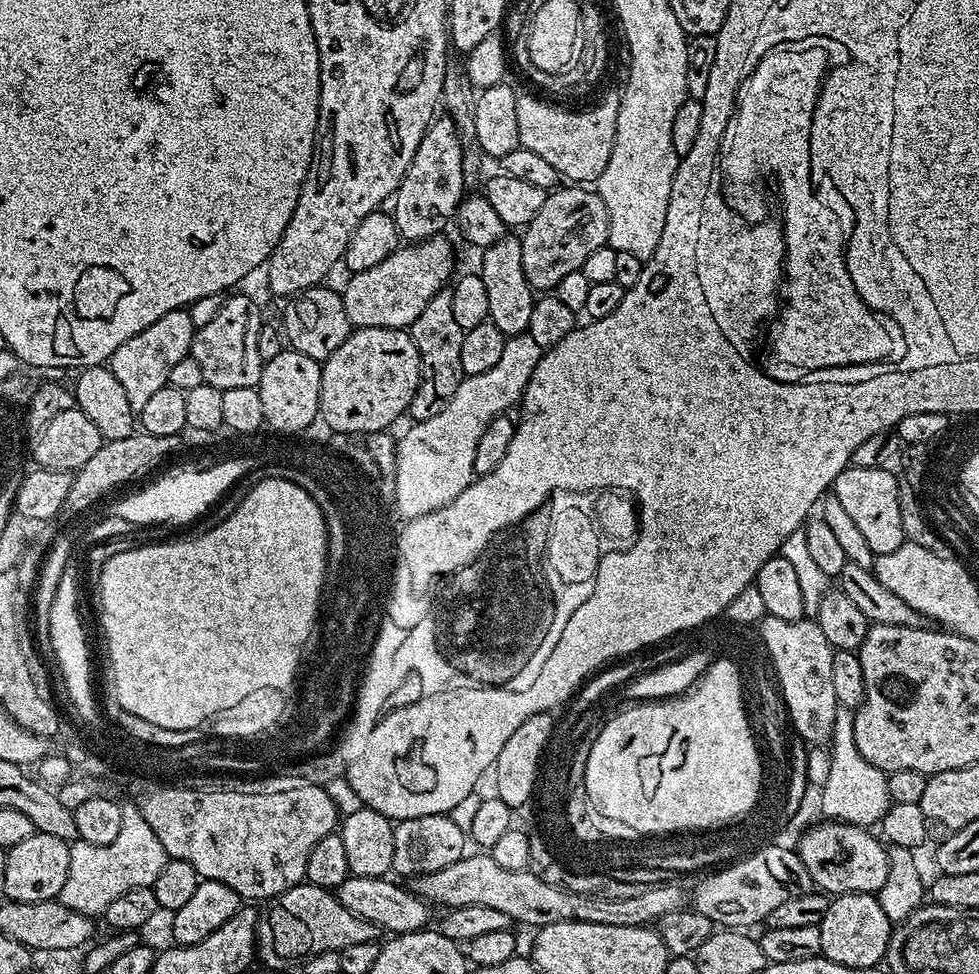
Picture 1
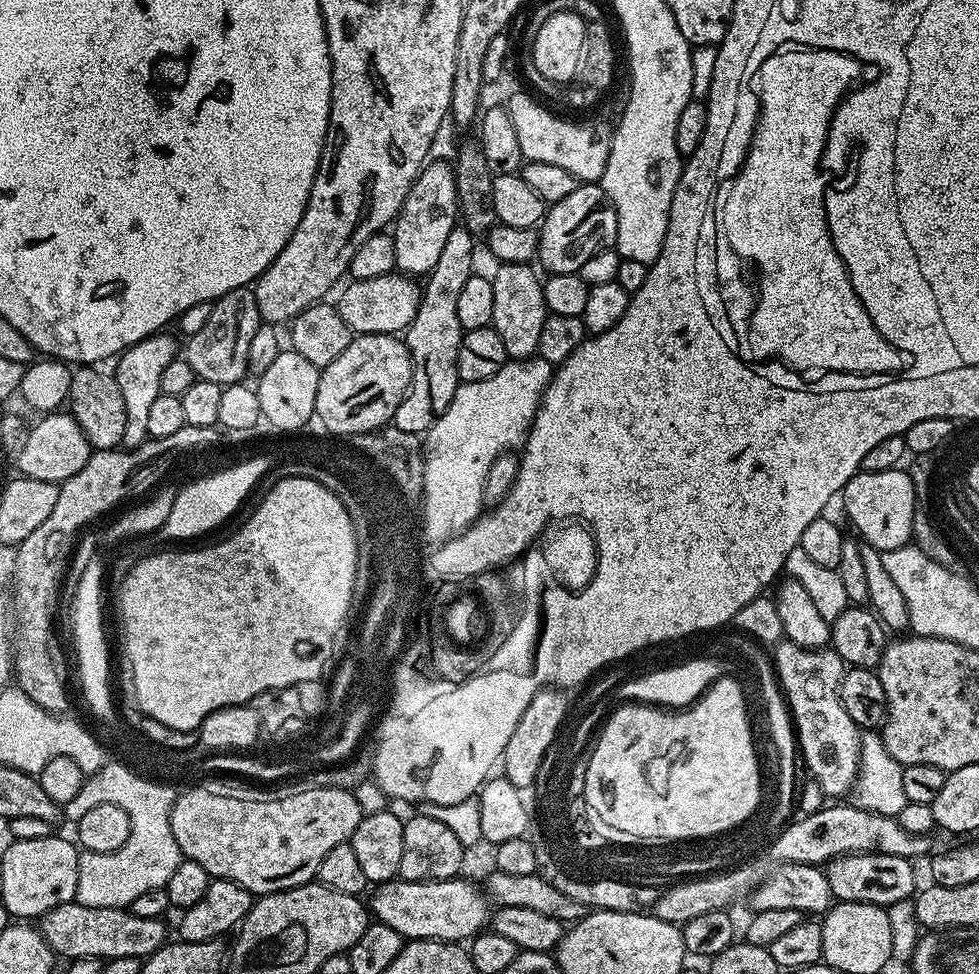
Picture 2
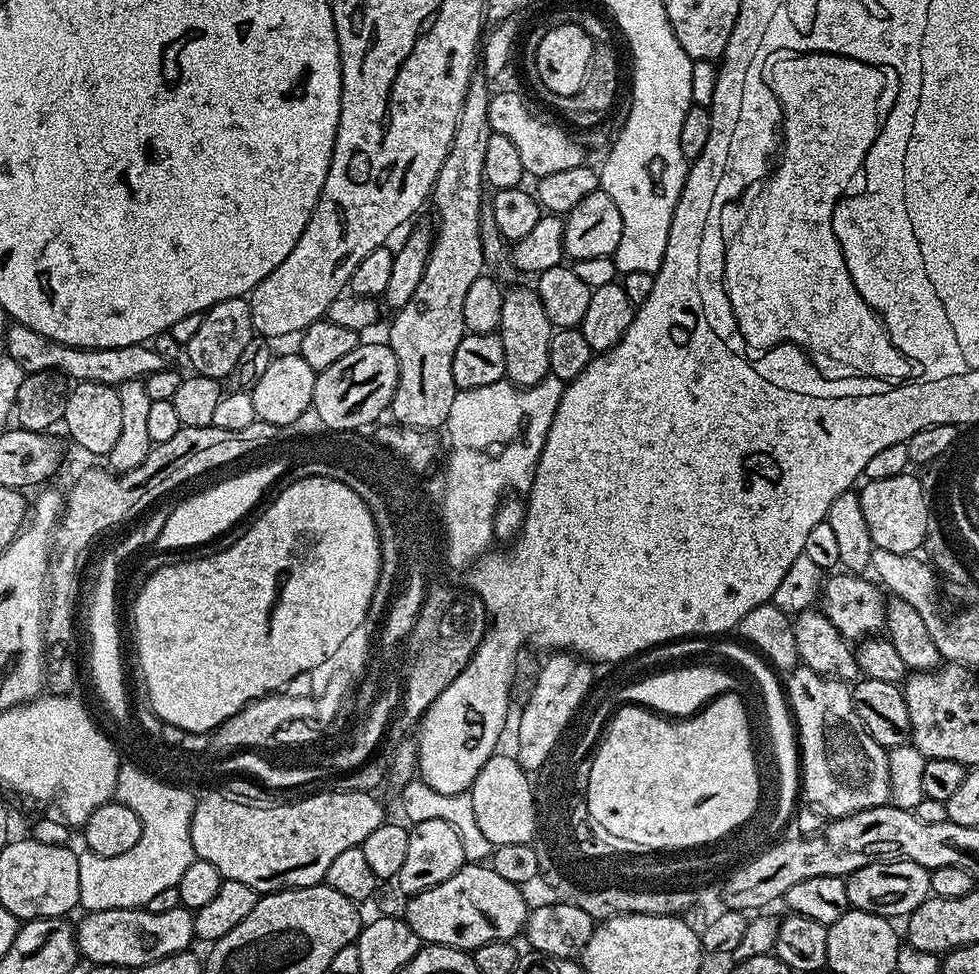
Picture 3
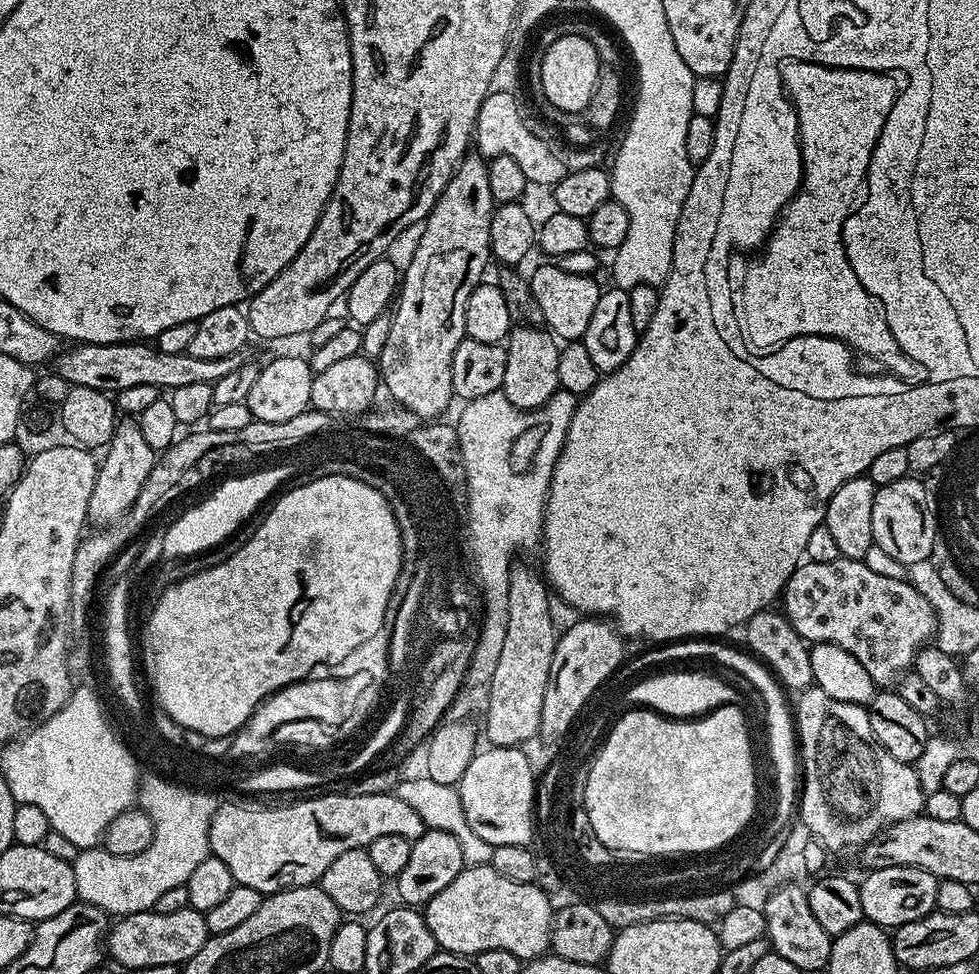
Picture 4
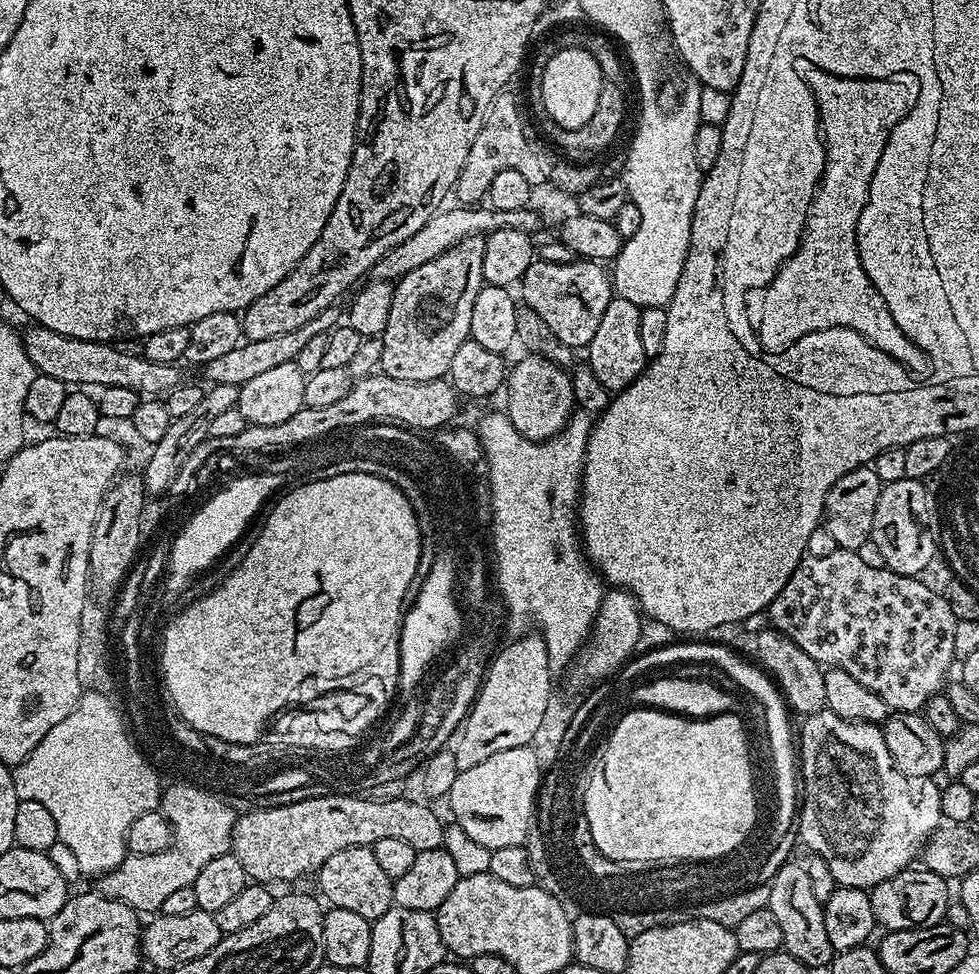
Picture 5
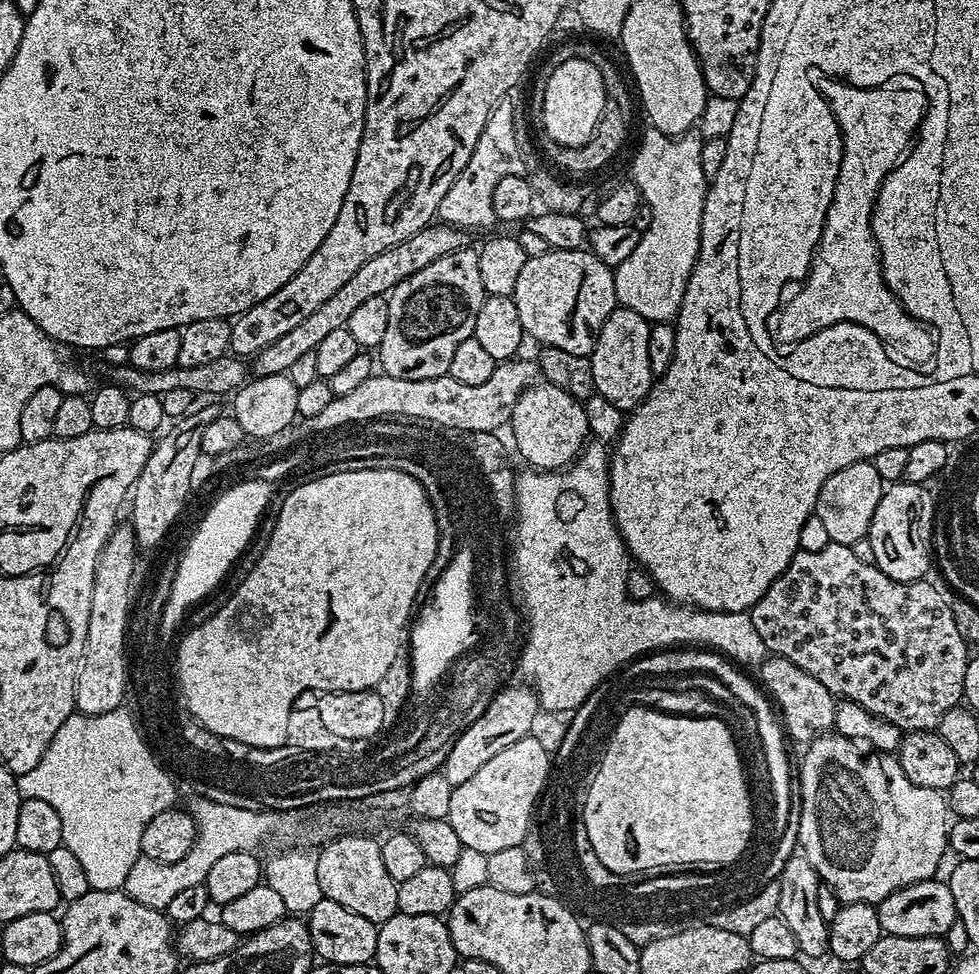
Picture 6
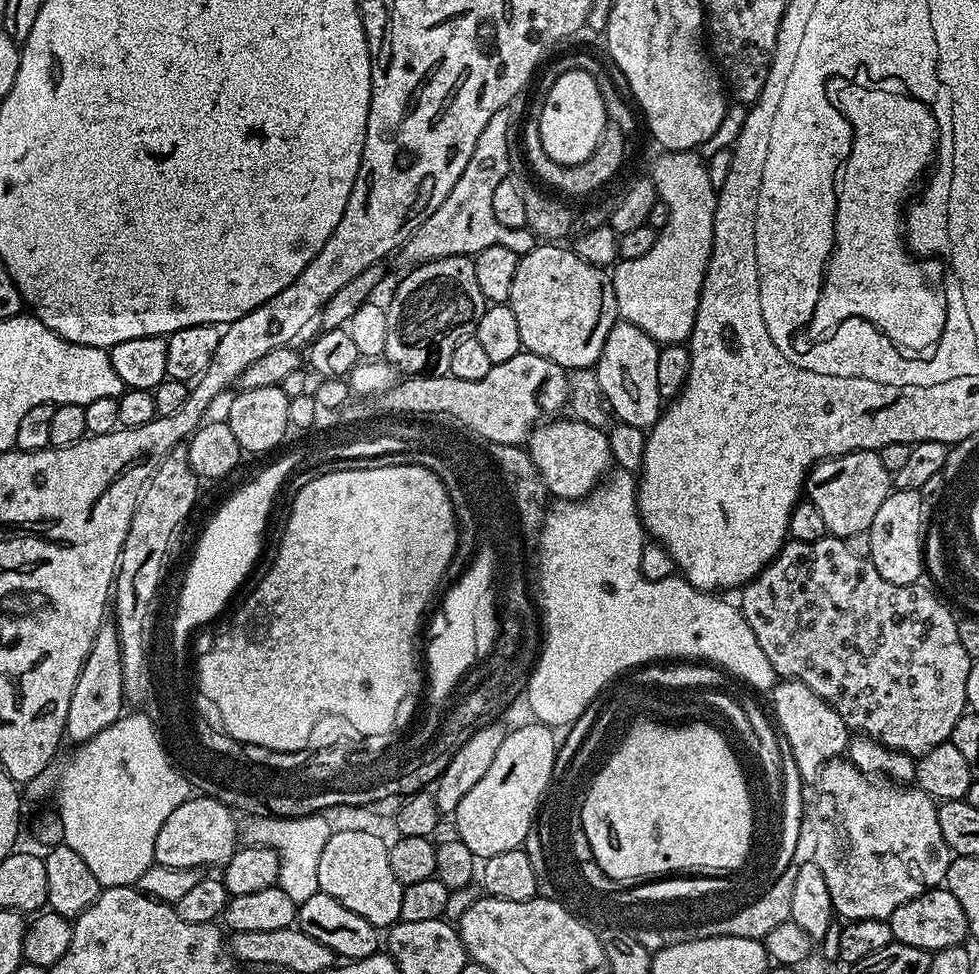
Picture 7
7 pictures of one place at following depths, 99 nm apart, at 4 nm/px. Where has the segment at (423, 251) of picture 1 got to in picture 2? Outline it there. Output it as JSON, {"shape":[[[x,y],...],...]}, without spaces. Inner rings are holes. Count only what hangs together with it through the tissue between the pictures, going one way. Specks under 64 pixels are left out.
{"shape":[[[395,270],[378,278],[352,280],[345,283],[344,286],[344,293],[340,296],[338,307],[342,314],[342,322],[346,322],[346,326],[356,334],[366,332],[403,333],[410,326],[420,305],[421,285],[413,277],[405,276]]]}

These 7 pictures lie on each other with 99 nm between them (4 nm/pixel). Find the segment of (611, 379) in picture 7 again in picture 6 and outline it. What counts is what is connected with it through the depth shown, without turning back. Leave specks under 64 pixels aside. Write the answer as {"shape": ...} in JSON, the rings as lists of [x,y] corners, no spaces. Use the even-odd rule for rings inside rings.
{"shape":[[[619,306],[613,310],[610,318],[606,318],[606,322],[602,322],[602,330],[598,334],[596,345],[590,357],[594,370],[594,386],[598,395],[606,398],[606,402],[610,402],[616,408],[621,410],[636,408],[648,397],[648,391],[652,388],[654,377],[650,370],[649,359],[651,328],[652,324],[646,318],[642,318],[642,314],[634,314],[634,310]]]}

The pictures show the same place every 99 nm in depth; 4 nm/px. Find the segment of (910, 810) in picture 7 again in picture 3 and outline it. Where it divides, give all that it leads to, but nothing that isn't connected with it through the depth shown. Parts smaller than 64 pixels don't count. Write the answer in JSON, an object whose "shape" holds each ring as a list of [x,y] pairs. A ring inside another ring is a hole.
{"shape":[[[797,666],[787,673],[786,680],[786,697],[790,705],[791,714],[794,717],[795,727],[798,729],[798,756],[802,761],[802,796],[809,800],[811,807],[815,811],[823,814],[828,818],[852,815],[856,811],[870,810],[871,807],[882,807],[889,803],[890,785],[888,782],[888,752],[878,742],[874,742],[874,738],[866,730],[866,726],[862,726],[862,718],[858,718],[856,713],[856,703],[852,700],[852,688],[845,681],[834,680],[830,676],[823,676],[814,670]]]}

